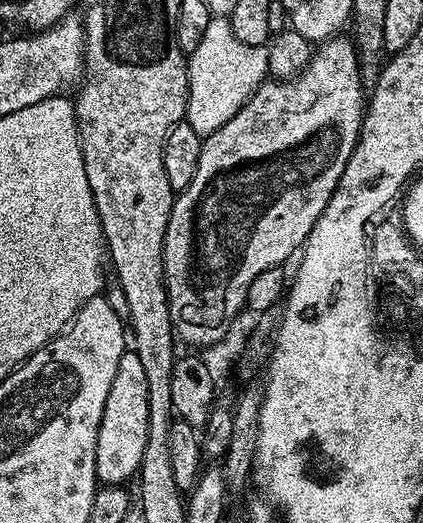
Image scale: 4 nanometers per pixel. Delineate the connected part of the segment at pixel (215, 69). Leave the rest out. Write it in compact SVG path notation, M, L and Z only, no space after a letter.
M212 17L209 25L205 25L205 37L197 41L197 49L189 52L189 122L201 136L208 136L229 121L245 105L245 101L268 78L266 46L245 45L245 41L237 41L231 28L231 20L227 17Z

